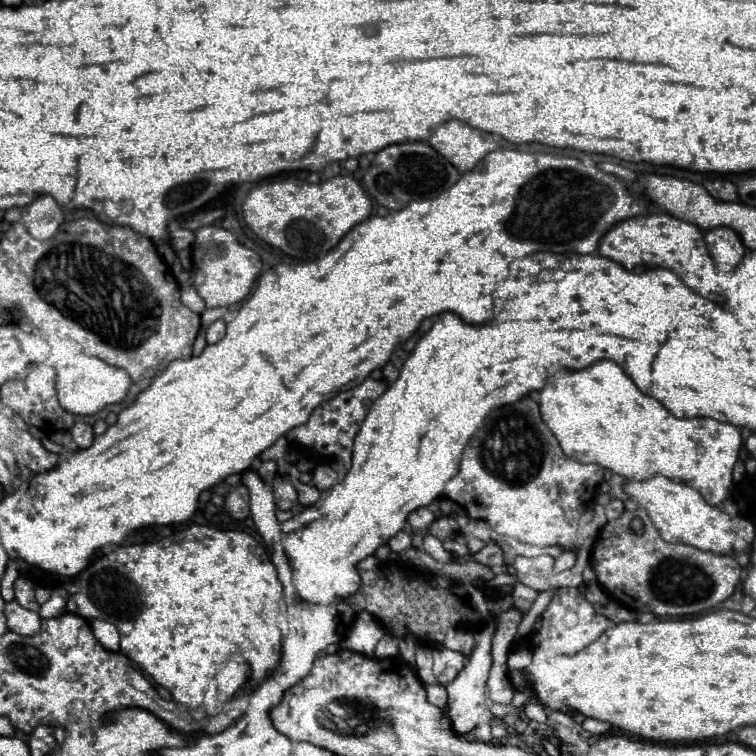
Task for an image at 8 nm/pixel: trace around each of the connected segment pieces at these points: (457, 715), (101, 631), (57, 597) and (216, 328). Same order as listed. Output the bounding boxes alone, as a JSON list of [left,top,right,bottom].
[[445,623,495,736],[91,618,121,652],[39,590,67,618],[205,320,225,344]]

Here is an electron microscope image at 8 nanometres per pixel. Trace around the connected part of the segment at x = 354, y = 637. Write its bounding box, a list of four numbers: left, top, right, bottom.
[341,612,385,658]

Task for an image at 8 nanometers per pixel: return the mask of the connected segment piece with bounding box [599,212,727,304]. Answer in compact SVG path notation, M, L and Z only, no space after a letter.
M667 212L661 214L647 214L639 218L629 218L623 224L617 224L601 242L599 246L601 256L617 262L625 270L635 270L635 268L669 268L673 270L691 290L697 294L717 302L725 304L727 294L719 284L719 274L717 266L711 260L707 242L703 238L703 232L699 226L679 220Z

